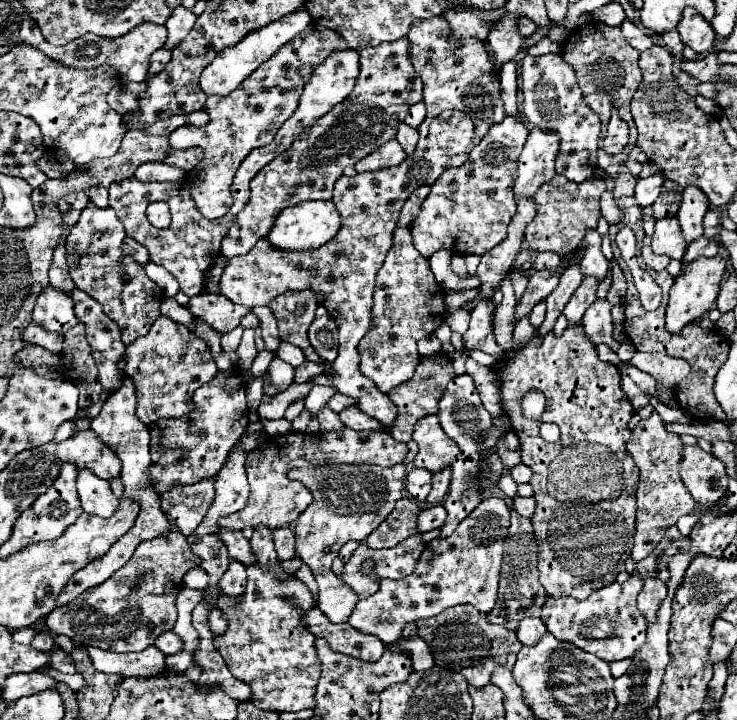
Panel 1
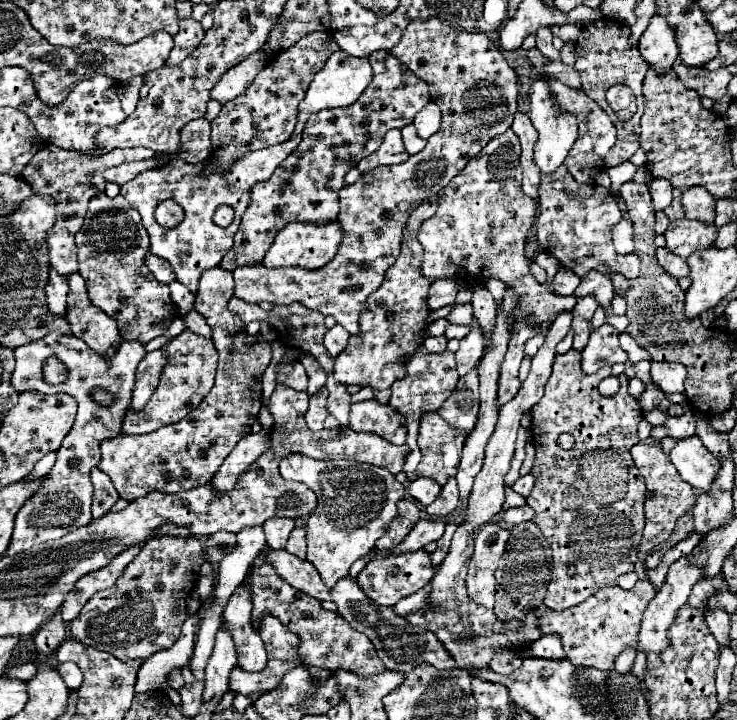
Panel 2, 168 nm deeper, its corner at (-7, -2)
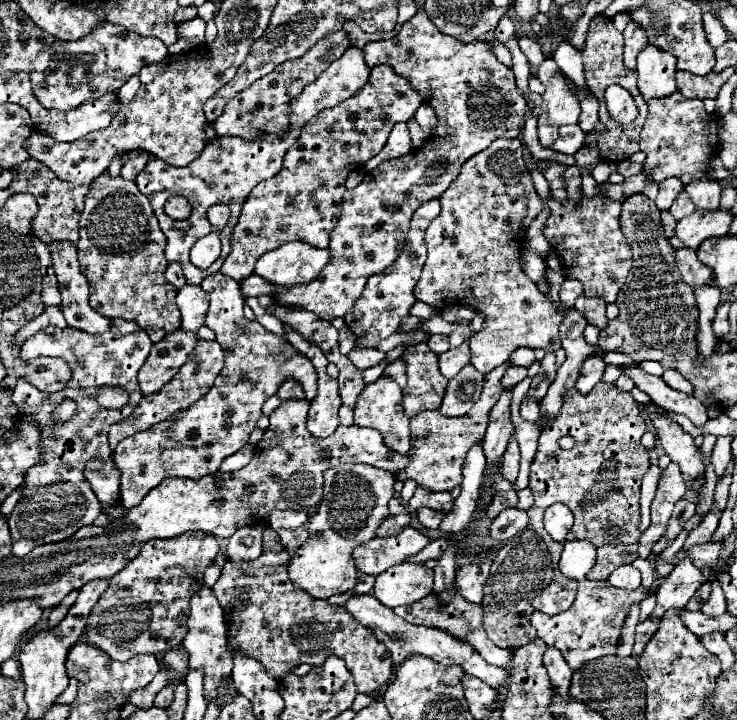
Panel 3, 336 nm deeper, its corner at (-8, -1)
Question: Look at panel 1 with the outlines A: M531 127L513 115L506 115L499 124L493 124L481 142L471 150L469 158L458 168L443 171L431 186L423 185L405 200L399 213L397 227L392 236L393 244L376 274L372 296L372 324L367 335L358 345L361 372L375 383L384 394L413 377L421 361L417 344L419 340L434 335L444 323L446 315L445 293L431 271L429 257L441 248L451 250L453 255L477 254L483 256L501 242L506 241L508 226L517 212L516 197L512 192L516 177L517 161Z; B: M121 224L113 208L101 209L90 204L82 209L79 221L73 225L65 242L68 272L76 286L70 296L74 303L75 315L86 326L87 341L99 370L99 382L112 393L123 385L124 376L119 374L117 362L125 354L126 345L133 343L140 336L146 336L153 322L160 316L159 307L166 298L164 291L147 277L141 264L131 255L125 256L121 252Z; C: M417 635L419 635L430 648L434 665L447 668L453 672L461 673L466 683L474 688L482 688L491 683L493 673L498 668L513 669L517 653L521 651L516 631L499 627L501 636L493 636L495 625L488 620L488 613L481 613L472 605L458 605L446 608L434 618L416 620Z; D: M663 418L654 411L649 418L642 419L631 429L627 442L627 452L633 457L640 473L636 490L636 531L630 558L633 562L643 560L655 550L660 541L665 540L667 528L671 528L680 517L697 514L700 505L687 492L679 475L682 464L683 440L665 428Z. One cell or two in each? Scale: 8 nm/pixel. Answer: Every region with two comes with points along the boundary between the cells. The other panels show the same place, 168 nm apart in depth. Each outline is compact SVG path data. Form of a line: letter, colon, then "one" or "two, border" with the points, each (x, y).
A: two, border (429, 192), (422, 200), (417, 214), (410, 223), (412, 244), (423, 255), (428, 257)
B: two, border (76, 289), (81, 289), (98, 303), (102, 310), (118, 326), (120, 339), (126, 344)
C: one
D: one

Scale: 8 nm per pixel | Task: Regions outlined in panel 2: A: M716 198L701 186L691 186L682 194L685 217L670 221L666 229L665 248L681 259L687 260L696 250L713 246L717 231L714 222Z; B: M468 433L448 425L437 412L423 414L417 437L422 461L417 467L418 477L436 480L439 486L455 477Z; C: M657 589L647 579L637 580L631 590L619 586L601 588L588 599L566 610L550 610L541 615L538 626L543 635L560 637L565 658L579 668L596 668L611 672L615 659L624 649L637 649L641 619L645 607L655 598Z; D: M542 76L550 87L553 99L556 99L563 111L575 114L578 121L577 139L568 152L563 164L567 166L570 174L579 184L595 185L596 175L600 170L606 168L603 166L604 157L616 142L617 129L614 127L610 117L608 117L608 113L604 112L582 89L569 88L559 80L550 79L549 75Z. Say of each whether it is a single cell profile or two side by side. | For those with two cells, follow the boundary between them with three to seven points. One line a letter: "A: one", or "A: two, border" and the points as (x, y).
A: two, border (684, 217), (698, 219), (712, 223)
B: one
C: one
D: one

